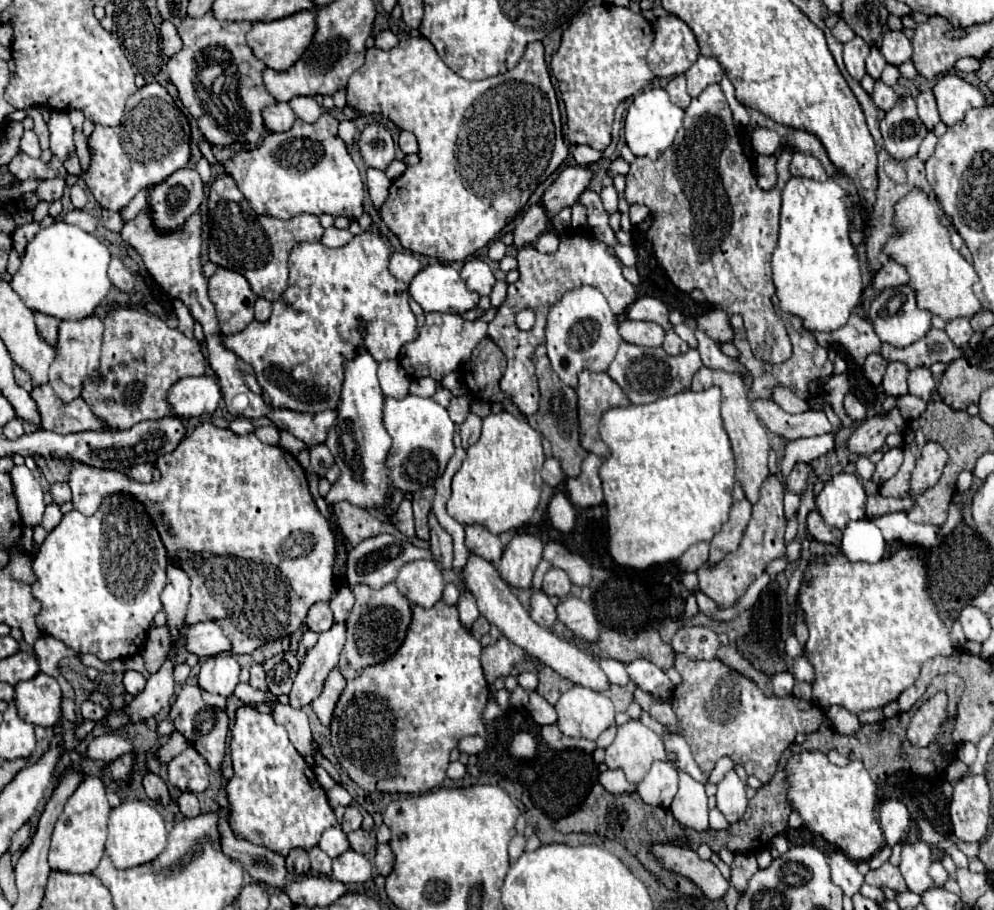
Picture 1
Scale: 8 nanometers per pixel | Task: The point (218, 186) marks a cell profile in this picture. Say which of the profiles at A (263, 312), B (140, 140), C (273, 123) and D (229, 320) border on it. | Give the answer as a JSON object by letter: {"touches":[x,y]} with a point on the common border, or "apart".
{"A":{"touches":[265,298]},"B":"apart","C":"apart","D":{"touches":[243,276]}}

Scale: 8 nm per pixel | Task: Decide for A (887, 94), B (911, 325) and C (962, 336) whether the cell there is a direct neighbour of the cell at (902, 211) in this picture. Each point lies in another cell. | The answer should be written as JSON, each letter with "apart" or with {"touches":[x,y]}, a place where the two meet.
{"A":"apart","B":{"touches":[916,300]},"C":{"touches":[959,316]}}

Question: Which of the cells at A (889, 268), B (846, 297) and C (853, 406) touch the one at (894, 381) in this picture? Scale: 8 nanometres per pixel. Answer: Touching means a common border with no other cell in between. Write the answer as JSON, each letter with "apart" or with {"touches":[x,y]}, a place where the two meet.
{"A":"apart","B":"apart","C":"apart"}

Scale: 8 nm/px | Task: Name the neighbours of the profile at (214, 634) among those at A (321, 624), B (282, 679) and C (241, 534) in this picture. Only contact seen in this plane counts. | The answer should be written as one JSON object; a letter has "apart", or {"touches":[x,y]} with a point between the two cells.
{"A":"apart","B":"apart","C":{"touches":[221,628]}}

